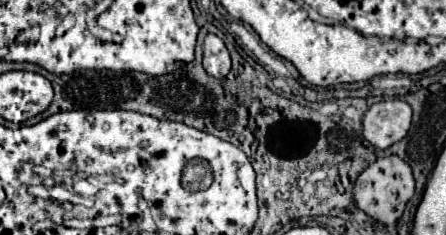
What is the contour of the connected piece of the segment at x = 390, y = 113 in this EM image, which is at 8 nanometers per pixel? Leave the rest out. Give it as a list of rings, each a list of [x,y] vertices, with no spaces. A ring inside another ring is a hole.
[[[388,99],[370,105],[364,113],[362,135],[376,147],[388,149],[396,141],[404,139],[412,121],[412,109],[406,101]]]

